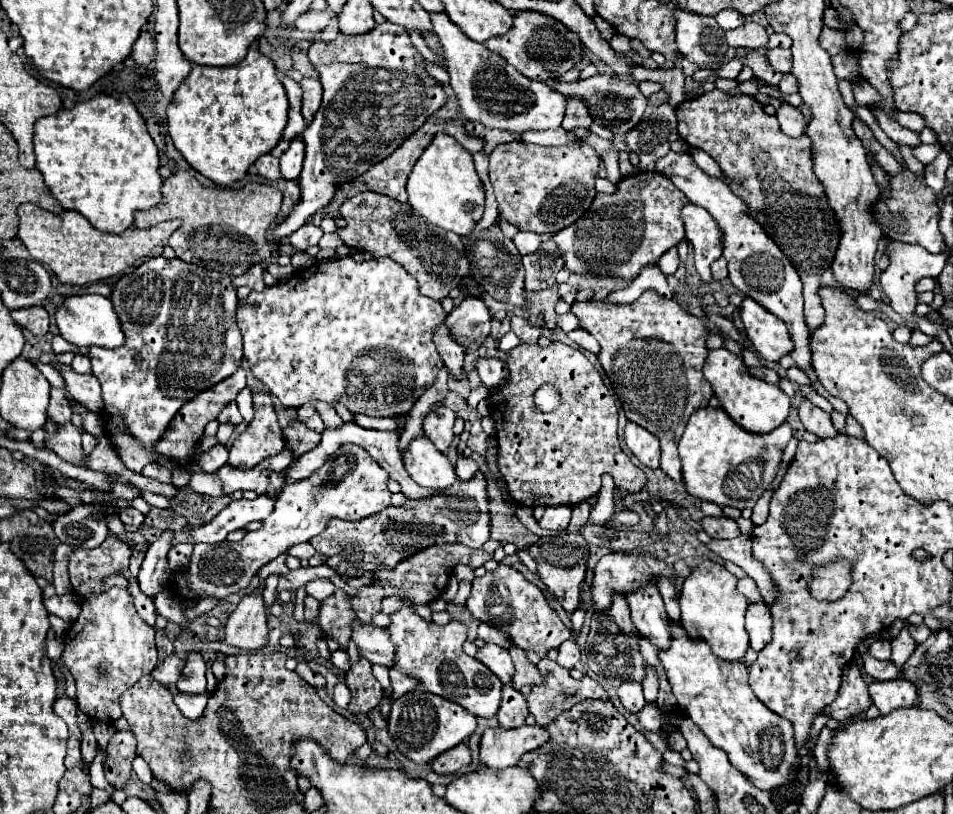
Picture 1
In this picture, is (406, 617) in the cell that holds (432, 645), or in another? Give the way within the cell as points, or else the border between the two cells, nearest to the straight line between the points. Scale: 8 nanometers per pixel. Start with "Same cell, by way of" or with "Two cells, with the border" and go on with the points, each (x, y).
Same cell, by way of (422, 631)

